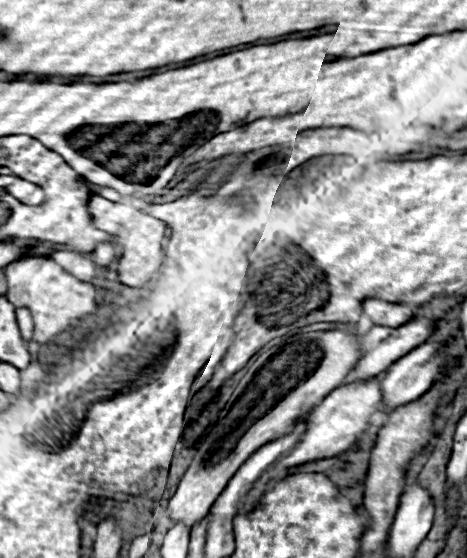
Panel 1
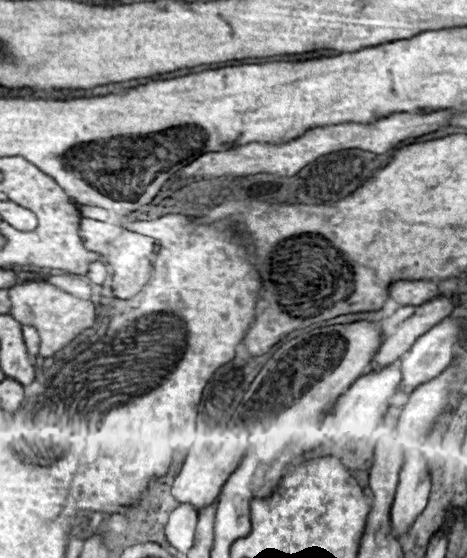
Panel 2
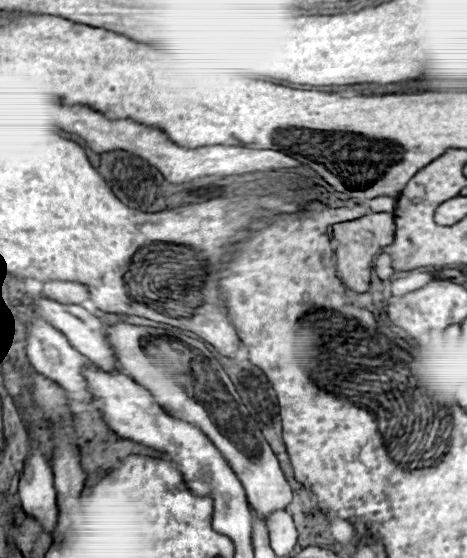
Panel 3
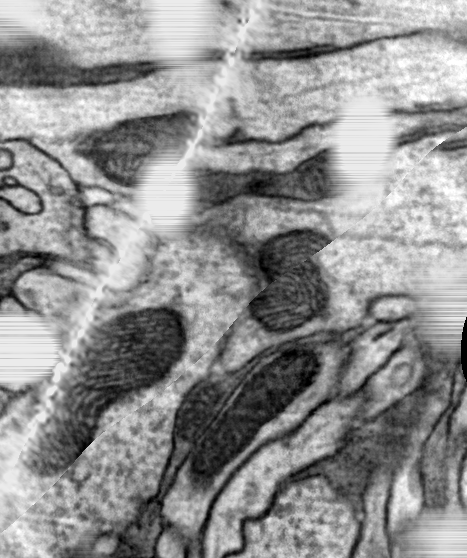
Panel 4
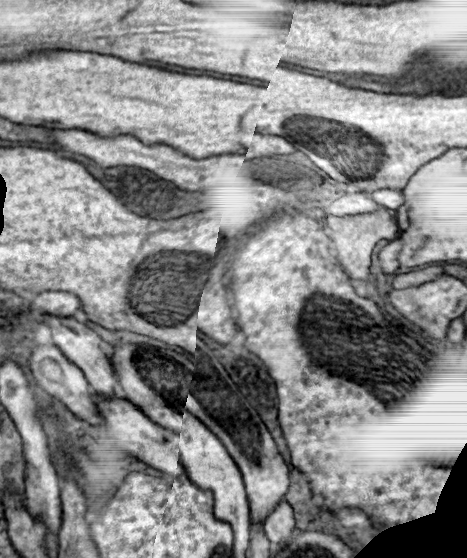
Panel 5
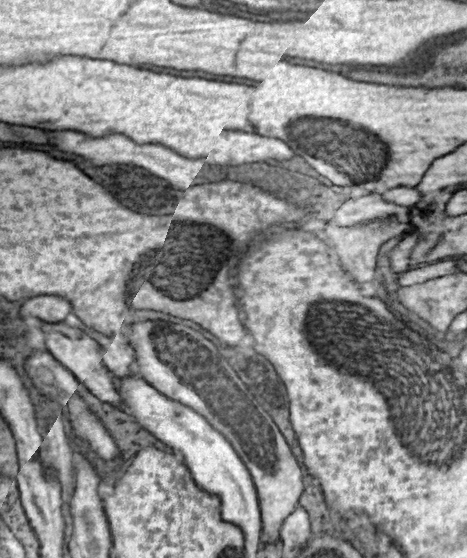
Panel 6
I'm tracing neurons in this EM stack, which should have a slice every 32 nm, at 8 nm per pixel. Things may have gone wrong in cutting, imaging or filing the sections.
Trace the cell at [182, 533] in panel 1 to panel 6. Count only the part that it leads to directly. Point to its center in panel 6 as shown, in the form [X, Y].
[295, 531]

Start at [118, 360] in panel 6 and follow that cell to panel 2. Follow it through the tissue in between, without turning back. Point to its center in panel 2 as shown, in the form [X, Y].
[409, 323]

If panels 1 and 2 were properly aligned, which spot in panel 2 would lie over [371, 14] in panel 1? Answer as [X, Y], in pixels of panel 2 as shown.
[371, 9]

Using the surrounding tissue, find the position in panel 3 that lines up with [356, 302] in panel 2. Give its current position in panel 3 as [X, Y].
[122, 302]

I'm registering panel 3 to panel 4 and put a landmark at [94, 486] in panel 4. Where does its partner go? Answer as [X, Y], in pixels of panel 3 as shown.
[356, 473]

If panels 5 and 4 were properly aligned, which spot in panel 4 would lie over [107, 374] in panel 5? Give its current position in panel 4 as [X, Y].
[342, 379]

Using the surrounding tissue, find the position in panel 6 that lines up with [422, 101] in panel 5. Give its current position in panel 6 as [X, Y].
[434, 93]

